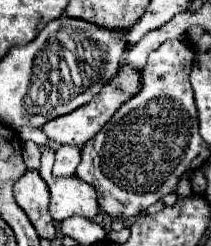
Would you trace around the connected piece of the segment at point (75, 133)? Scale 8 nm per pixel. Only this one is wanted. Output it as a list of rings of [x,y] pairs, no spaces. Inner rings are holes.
[[[122,64],[118,68],[118,74],[114,74],[114,78],[110,78],[110,86],[106,86],[106,90],[102,90],[102,94],[98,94],[98,98],[94,98],[94,102],[80,106],[76,112],[70,112],[62,118],[54,118],[54,120],[46,122],[42,126],[42,130],[48,138],[52,138],[58,144],[72,144],[72,146],[82,148],[114,116],[118,106],[122,106],[122,102],[128,102],[132,98],[132,94],[136,94],[140,88],[142,88],[142,72],[134,70],[134,66]]]

